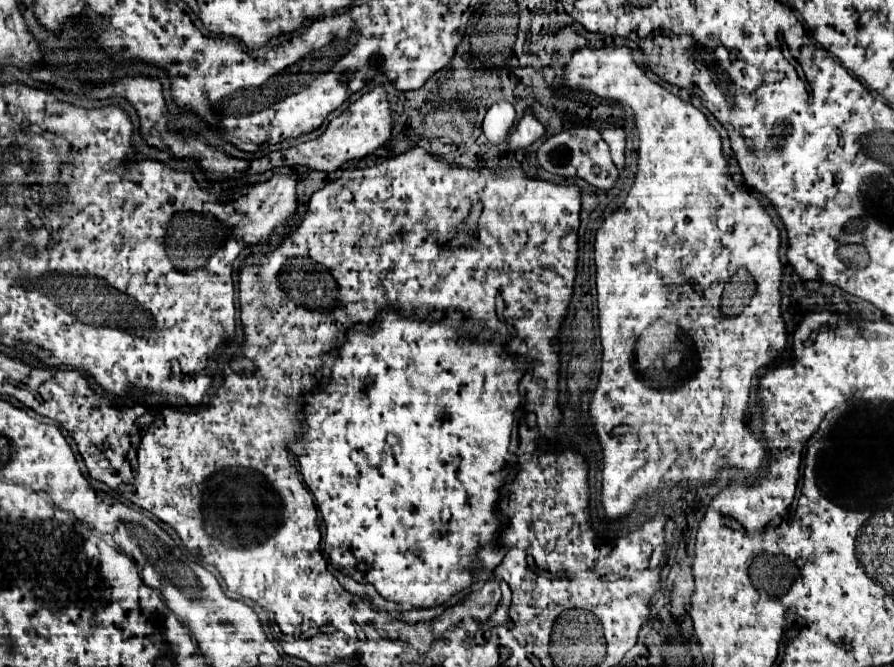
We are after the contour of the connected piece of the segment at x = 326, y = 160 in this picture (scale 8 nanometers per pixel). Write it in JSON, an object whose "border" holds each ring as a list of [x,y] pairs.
{"border":[[[377,85],[377,87],[373,87],[373,91],[365,93],[361,99],[351,103],[339,117],[331,119],[331,123],[327,125],[323,135],[319,135],[317,139],[305,141],[305,143],[289,147],[289,149],[273,151],[267,157],[257,159],[257,171],[275,169],[275,167],[307,165],[311,169],[329,173],[329,171],[335,171],[337,167],[341,167],[345,161],[363,159],[365,155],[379,149],[391,137],[391,131],[393,131],[393,111],[391,111],[391,105],[387,99],[387,91],[383,85]]]}

